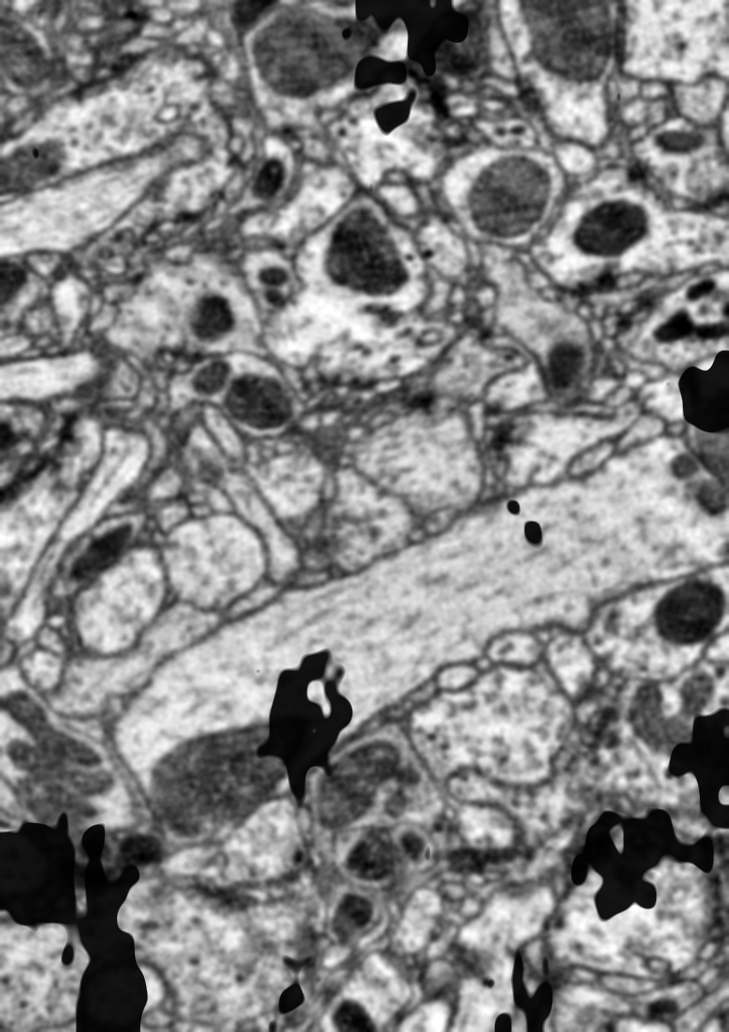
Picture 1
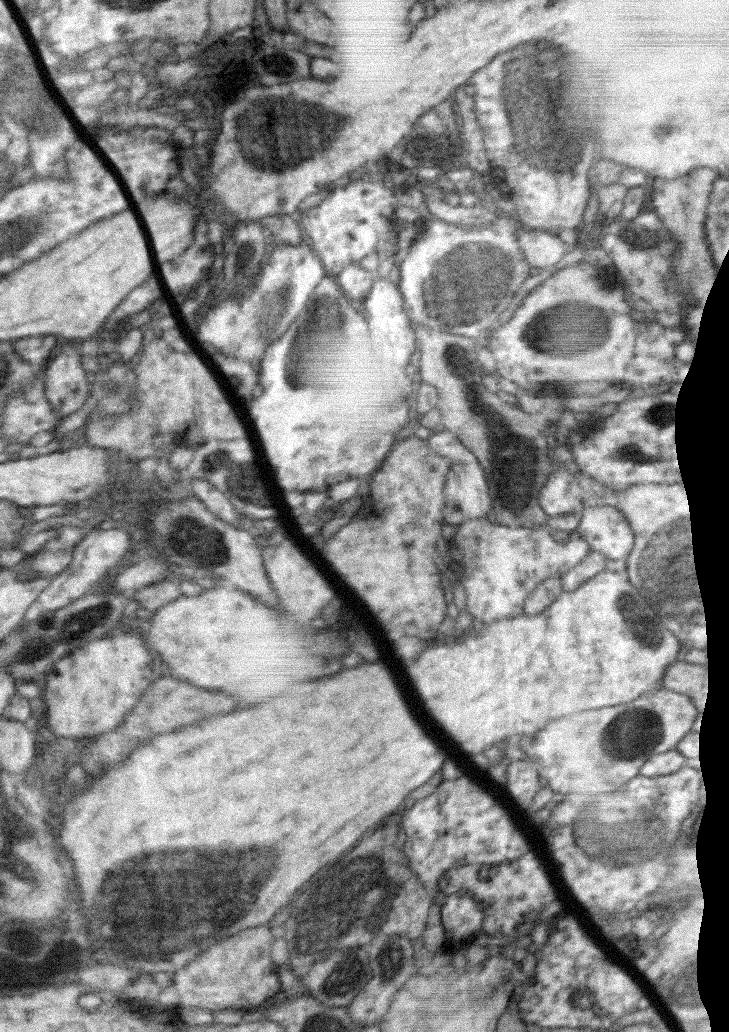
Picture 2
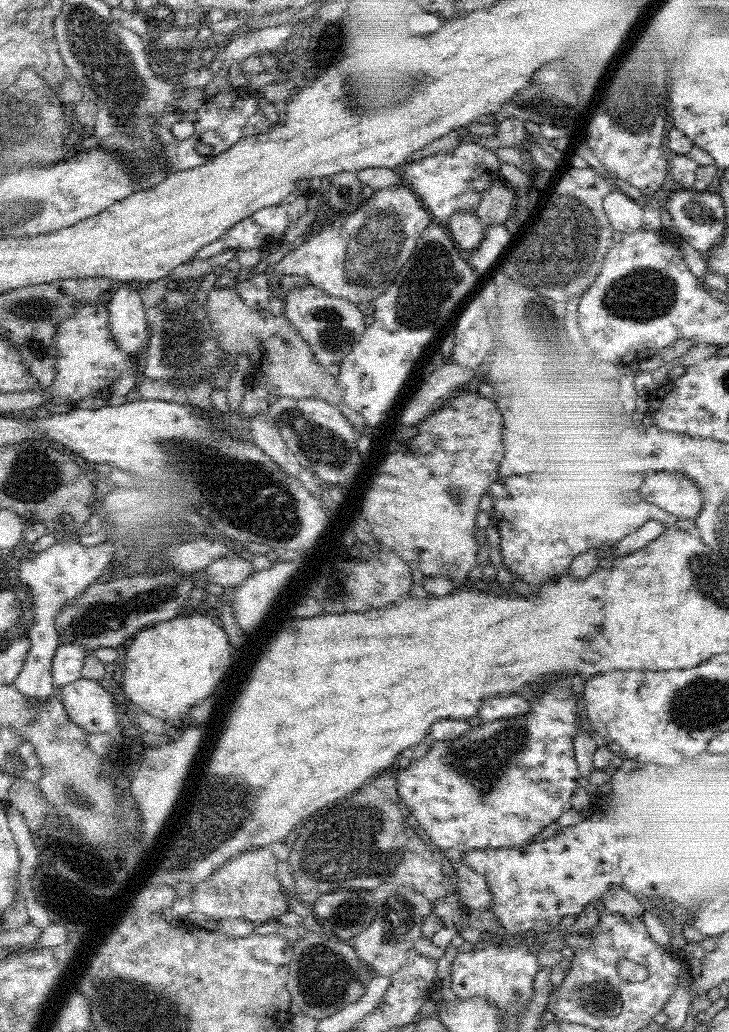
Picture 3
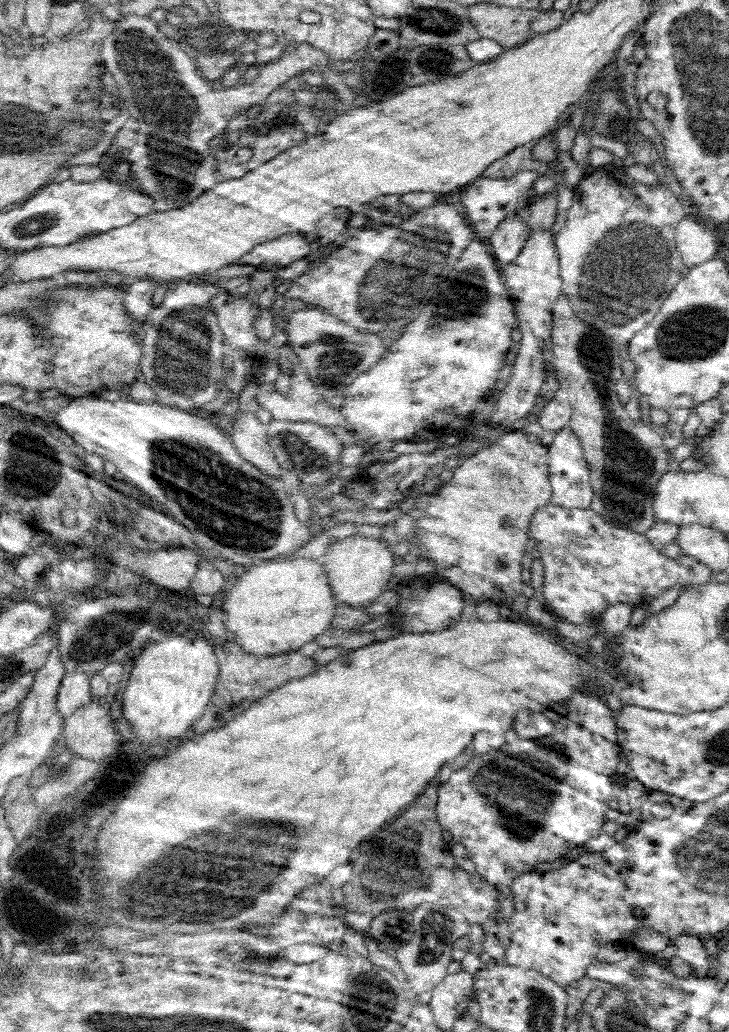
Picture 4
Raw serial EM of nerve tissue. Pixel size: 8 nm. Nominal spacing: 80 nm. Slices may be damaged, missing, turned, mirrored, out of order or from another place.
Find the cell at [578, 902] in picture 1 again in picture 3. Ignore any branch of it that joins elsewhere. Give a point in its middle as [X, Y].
[615, 940]

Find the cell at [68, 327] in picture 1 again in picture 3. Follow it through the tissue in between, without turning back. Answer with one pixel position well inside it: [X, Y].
[129, 327]

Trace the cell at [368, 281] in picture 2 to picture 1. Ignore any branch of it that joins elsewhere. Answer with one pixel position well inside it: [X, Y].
[398, 198]

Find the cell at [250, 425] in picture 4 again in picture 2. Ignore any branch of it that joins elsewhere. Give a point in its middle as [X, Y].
[213, 499]

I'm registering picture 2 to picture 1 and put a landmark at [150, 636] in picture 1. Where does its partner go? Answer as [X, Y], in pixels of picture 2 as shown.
[129, 715]

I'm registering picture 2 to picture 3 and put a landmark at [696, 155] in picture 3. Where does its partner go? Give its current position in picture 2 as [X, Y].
[627, 174]

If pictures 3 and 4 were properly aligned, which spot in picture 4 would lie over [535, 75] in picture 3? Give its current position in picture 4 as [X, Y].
[590, 85]

